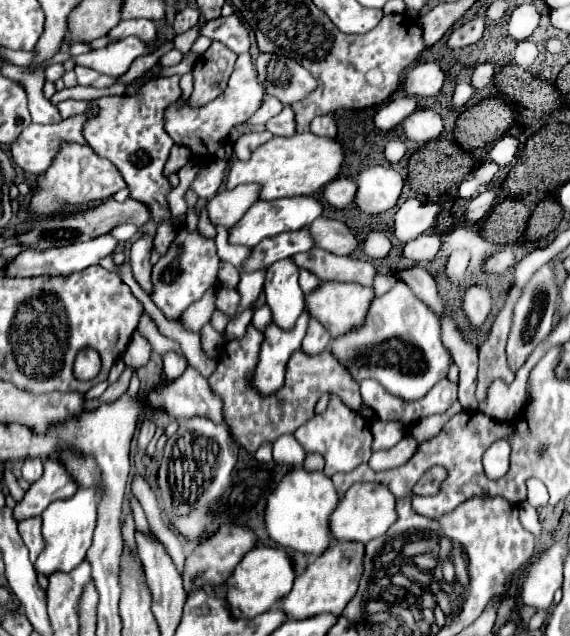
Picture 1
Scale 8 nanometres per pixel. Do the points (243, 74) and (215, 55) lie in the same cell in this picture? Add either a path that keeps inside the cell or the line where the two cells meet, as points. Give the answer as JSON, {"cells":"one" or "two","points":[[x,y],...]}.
{"cells":"two","points":[[188,100],[193,107],[202,107],[208,104],[208,102],[215,100],[222,92],[225,92],[227,83],[234,71],[237,55]]}

